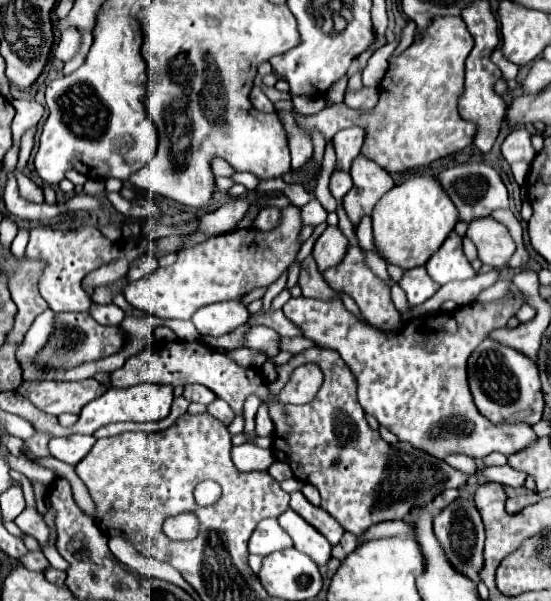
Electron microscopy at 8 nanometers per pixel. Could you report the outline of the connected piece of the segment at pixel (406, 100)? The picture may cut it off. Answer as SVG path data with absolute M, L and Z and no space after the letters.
M451 16L433 18L429 28L421 34L421 38L413 40L413 44L409 48L405 48L401 54L389 58L389 68L387 68L385 78L381 80L379 100L377 100L373 110L363 112L363 114L353 112L353 108L349 108L345 102L341 102L341 104L325 106L315 116L305 118L305 116L295 114L295 118L303 128L307 128L307 132L311 132L313 128L321 130L325 140L331 140L343 128L351 128L351 126L363 128L365 130L365 142L363 142L361 154L375 160L389 174L427 166L433 160L439 160L439 158L445 158L449 154L455 154L457 150L463 150L465 146L469 146L473 142L473 138L477 134L477 124L463 120L457 112L457 96L463 90L463 66L465 66L465 58L471 52L471 46L473 46L473 38L467 32L465 22L459 16L455 16L455 18L451 18Z

